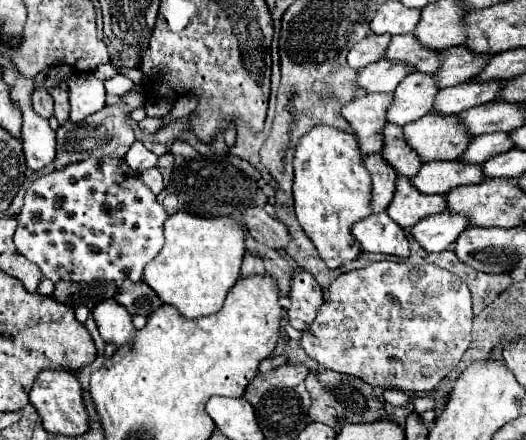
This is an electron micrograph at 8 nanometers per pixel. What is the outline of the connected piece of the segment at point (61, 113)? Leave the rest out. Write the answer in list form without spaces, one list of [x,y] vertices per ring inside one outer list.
[[[52,88],[50,96],[54,98],[54,116],[56,116],[56,120],[60,124],[68,122],[68,108],[70,108],[70,104],[68,104],[68,92],[62,90],[62,88]]]

